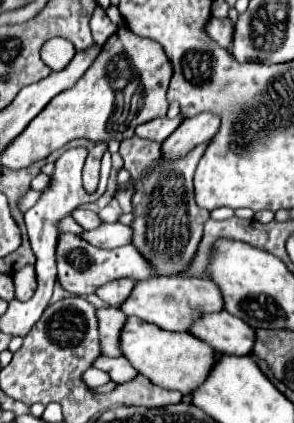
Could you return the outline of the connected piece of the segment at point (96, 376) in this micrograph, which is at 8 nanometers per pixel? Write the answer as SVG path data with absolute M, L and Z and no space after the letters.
M88 368L86 374L84 374L84 382L88 384L88 388L98 388L98 386L104 386L106 382L110 382L110 376L102 370L96 370L96 368Z

